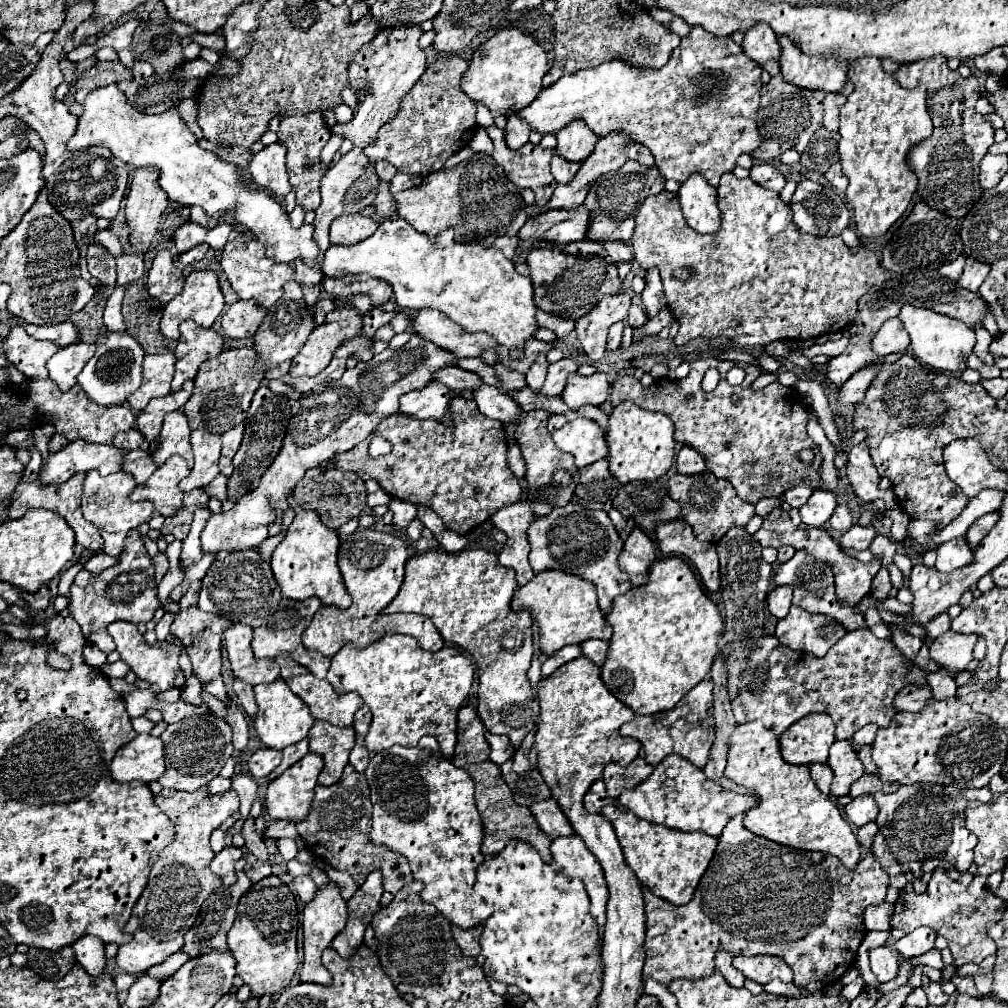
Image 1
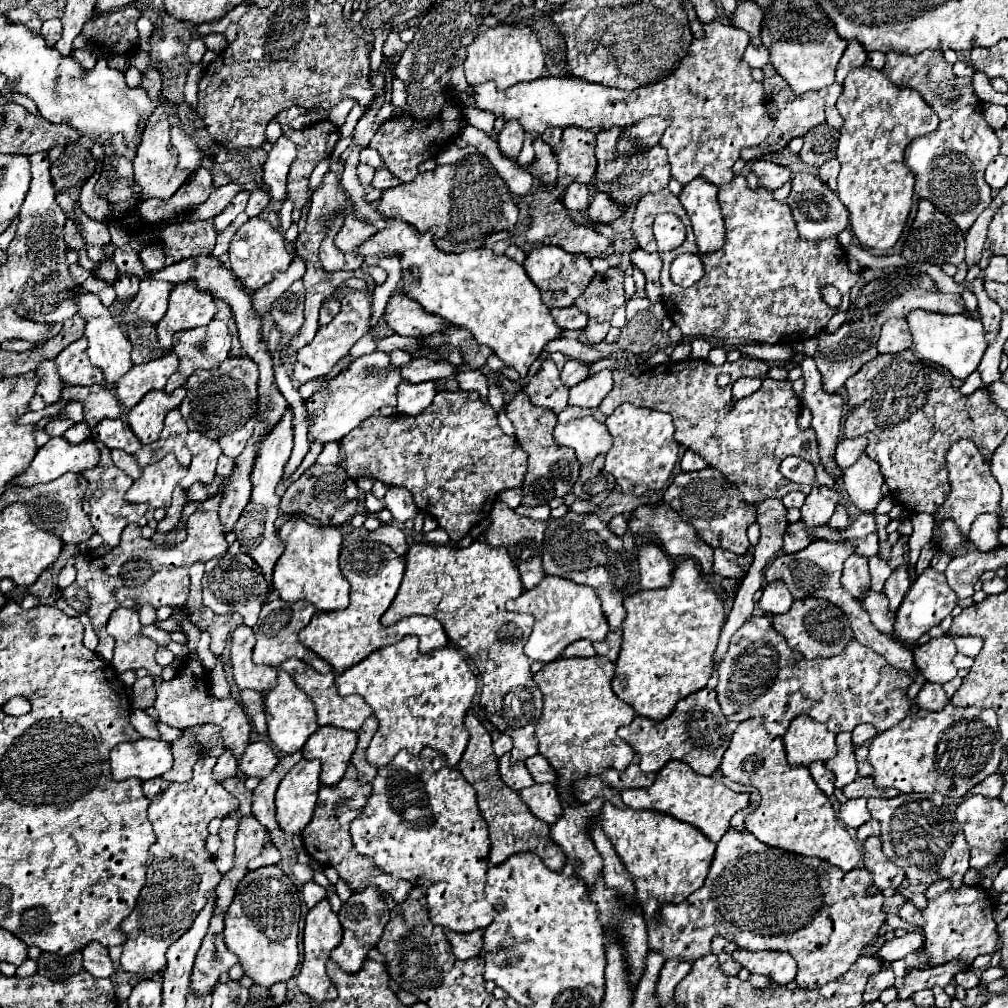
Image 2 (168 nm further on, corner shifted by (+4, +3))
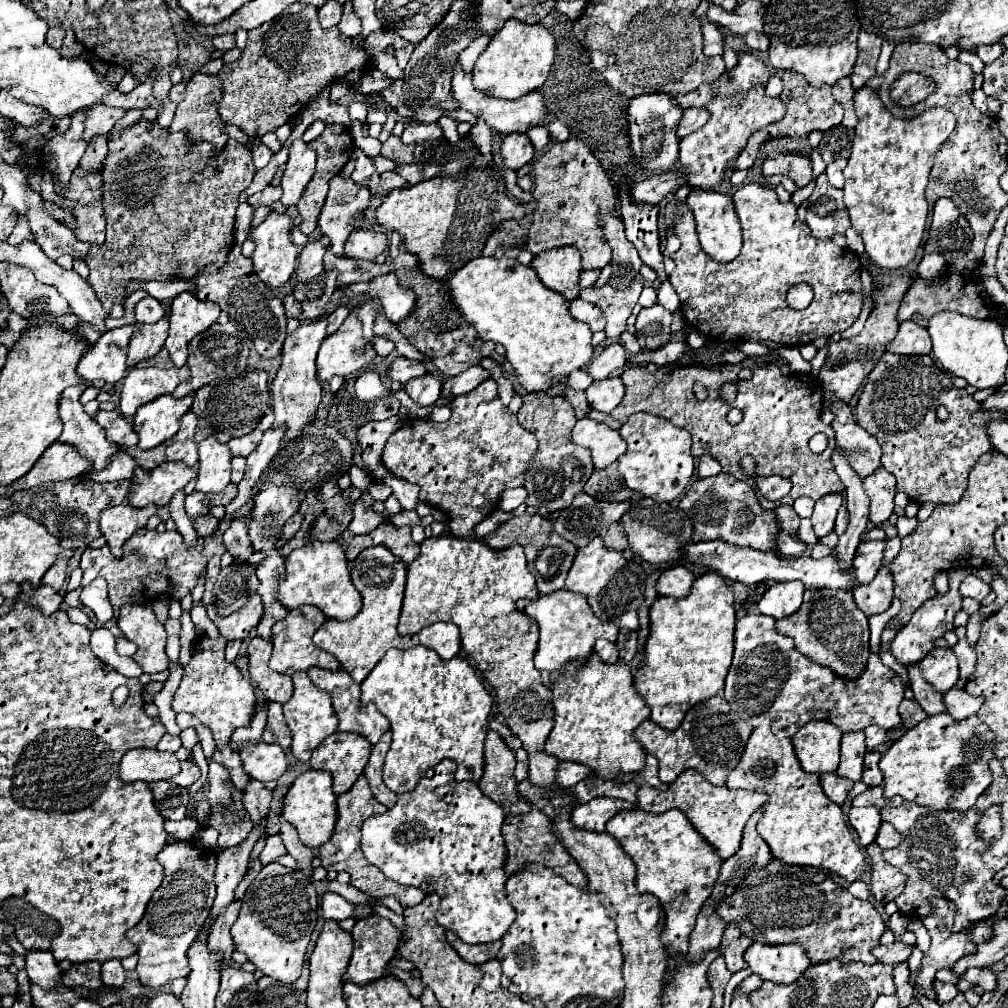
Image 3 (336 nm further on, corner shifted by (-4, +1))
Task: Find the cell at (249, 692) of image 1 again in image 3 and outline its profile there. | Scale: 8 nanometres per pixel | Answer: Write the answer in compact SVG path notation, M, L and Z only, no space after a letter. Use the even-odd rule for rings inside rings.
M268 702L268 724L264 730L264 742L280 744L282 748L290 750L292 744L292 732L288 730L284 716L282 716L282 706L278 702Z

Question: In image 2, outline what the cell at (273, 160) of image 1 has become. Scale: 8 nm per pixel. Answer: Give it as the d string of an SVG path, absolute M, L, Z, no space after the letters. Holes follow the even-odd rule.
M280 136L272 150L268 152L266 162L262 164L262 180L270 188L270 198L284 202L286 200L286 174L290 164L296 158L296 146L286 136Z

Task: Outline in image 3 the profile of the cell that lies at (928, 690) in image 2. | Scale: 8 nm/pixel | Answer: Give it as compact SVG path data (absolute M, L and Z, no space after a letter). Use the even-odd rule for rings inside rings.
M952 688L950 692L944 694L944 704L946 704L950 716L954 716L954 720L966 720L968 716L972 716L980 710L984 700L982 700L982 696L970 696L966 690Z

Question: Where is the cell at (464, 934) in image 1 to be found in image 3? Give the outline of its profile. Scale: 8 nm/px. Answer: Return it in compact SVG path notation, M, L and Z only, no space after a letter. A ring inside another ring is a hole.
M448 932L448 942L454 946L454 950L462 956L462 960L470 962L470 964L484 964L488 960L494 960L498 950L500 950L500 942L492 942L492 944L466 944L462 942L454 932Z

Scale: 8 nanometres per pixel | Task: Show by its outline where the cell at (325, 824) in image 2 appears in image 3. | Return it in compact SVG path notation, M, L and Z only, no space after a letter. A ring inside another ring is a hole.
M360 776L358 782L346 792L338 796L338 822L336 822L336 830L334 836L320 846L320 860L324 864L324 868L336 870L336 872L348 872L350 874L350 884L356 886L358 890L362 890L364 894L372 896L372 898L384 898L384 896L394 896L404 908L408 906L416 906L424 900L424 892L414 888L414 886L402 886L398 882L388 880L378 868L374 868L370 862L366 862L366 858L362 856L362 848L360 848L360 828L362 822L370 816L378 816L386 812L386 808L382 804L378 804L378 800L374 800L374 794L370 792L368 780L366 776Z

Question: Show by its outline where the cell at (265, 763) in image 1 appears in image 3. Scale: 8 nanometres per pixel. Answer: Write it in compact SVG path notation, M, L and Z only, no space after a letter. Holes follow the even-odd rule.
M266 742L242 744L240 758L246 774L260 782L278 780L288 766L286 754L278 744L266 744Z

